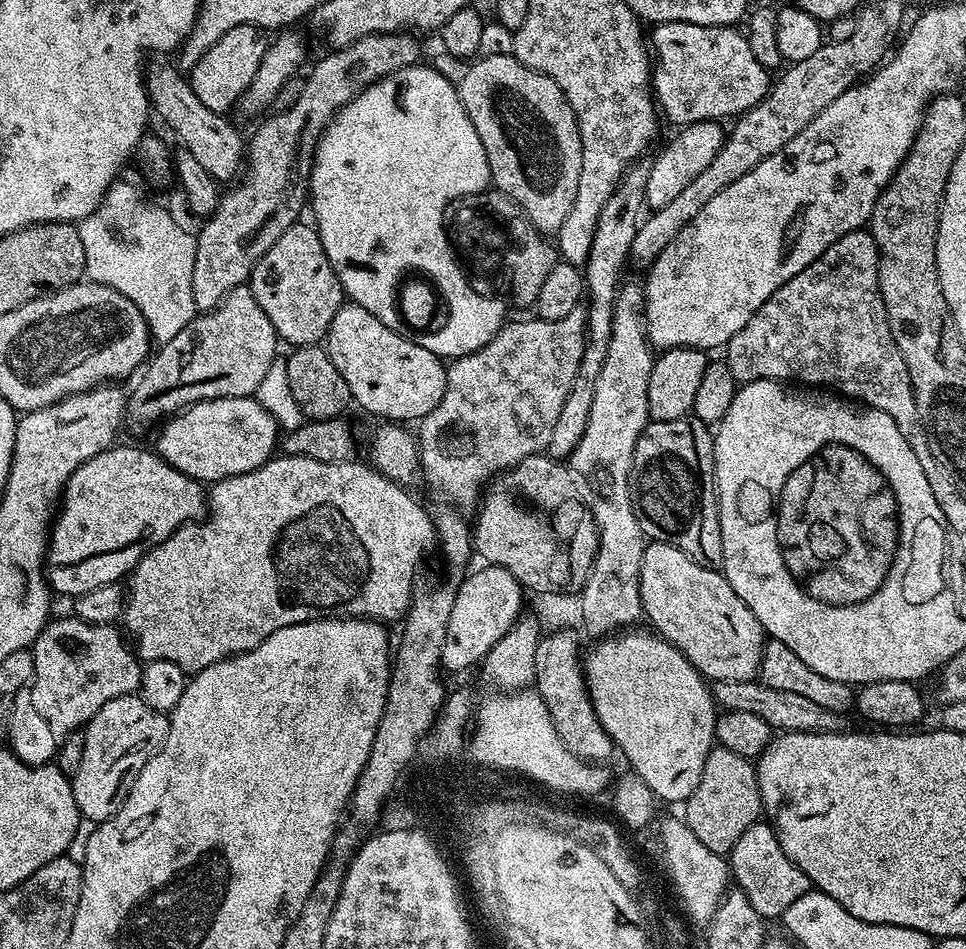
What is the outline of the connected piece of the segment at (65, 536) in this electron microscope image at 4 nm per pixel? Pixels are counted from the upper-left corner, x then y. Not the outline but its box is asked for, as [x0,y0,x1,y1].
[46,446,206,598]

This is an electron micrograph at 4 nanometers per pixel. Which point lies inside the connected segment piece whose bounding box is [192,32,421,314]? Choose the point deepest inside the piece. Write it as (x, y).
(261, 206)

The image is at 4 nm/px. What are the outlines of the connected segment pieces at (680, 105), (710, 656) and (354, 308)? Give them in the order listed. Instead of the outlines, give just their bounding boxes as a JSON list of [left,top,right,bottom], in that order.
[[650,22,774,126],[640,542,766,680],[326,302,448,422]]

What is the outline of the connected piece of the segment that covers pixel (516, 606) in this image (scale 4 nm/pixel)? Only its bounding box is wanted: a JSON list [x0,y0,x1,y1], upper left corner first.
[440,564,524,673]

